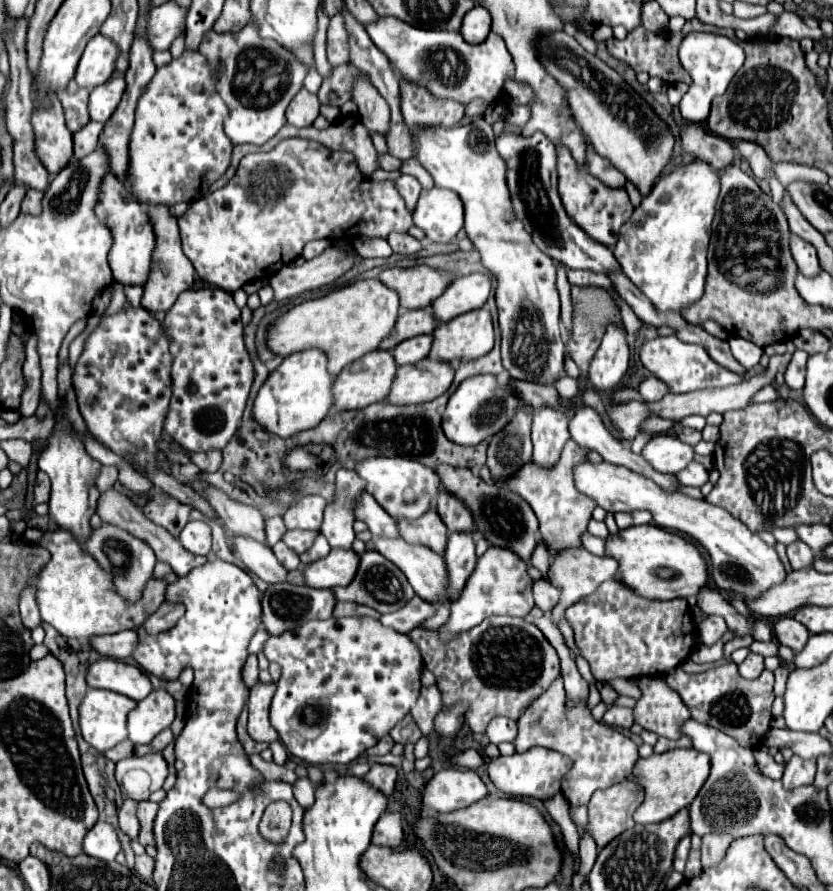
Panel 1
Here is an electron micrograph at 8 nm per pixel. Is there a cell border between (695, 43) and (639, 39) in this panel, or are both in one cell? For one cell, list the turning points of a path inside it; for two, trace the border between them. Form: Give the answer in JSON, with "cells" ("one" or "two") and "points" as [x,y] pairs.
{"cells":"two","points":[[688,73],[685,70],[685,67],[681,65],[681,62],[678,58],[679,47],[682,44],[682,41],[690,33],[713,33],[715,31]]}

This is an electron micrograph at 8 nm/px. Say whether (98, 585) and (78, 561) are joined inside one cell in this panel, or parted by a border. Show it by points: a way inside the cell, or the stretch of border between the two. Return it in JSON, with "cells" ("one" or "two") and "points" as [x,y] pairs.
{"cells":"one","points":[[74,574]]}

